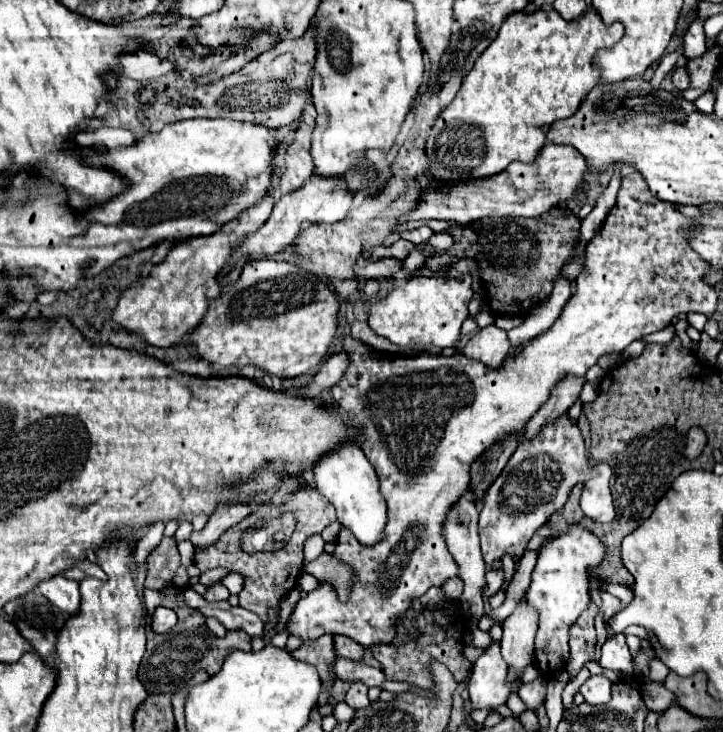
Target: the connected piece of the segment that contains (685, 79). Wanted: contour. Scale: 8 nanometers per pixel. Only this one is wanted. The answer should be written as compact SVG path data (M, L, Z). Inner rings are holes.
M674 67L672 73L672 85L678 89L678 91L686 91L690 87L690 77L688 77L688 67Z

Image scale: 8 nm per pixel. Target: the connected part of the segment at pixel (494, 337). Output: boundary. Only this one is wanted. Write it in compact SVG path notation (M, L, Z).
M488 325L480 329L476 335L472 335L466 347L460 349L460 353L472 359L478 359L484 365L498 367L504 355L508 353L508 349L510 349L510 341L506 337L506 331L498 329L496 325Z

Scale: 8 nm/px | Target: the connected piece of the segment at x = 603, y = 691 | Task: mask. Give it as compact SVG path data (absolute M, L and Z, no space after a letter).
M592 675L580 687L580 693L584 695L588 705L604 705L610 701L610 687L612 687L612 681L606 675Z

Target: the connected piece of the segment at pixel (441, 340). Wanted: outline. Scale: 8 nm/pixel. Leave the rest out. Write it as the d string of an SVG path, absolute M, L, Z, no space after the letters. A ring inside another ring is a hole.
M412 277L404 285L394 287L384 299L378 299L368 313L368 325L388 341L400 347L422 347L422 345L434 345L434 347L454 347L460 339L460 327L464 319L468 317L468 303L474 297L472 291L472 277Z

